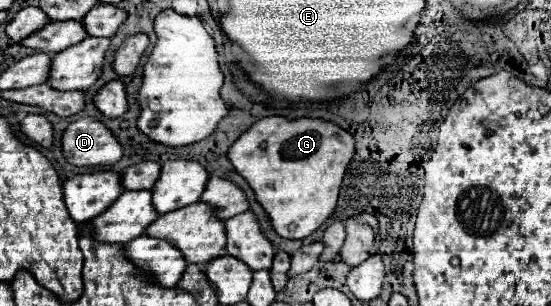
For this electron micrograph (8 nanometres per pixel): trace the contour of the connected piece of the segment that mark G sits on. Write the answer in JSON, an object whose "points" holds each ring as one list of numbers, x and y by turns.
{"points":[[265,117,253,123,227,151,227,159,235,171,249,183,255,199,265,209,271,227,283,239,303,239,311,235,321,223,329,219,337,205,341,181,345,169,355,153,355,141,349,131,337,127,335,123,321,119,297,119,289,121,285,117]]}

